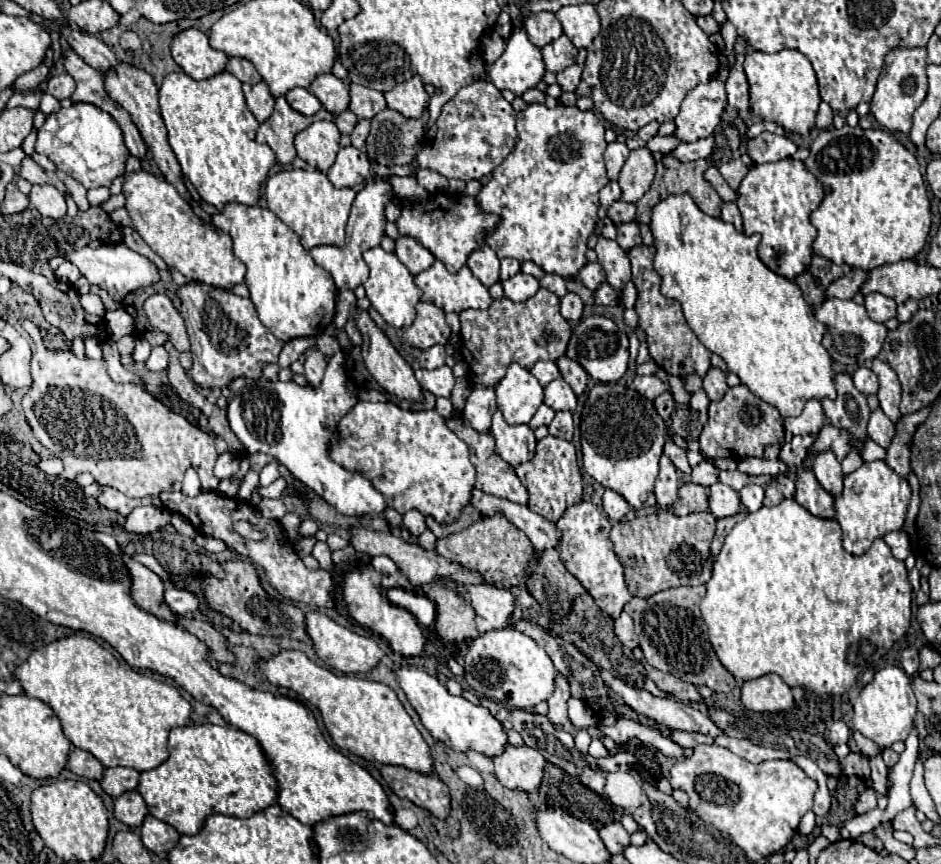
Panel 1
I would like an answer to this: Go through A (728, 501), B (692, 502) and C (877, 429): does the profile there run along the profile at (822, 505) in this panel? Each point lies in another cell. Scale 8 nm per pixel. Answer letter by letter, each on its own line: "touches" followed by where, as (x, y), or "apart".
A: apart
B: apart
C: apart

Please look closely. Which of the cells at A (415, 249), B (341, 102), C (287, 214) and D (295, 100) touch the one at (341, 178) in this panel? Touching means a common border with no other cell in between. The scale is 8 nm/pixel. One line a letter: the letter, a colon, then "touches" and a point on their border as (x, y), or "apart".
A: apart
B: apart
C: touches (334, 185)
D: apart

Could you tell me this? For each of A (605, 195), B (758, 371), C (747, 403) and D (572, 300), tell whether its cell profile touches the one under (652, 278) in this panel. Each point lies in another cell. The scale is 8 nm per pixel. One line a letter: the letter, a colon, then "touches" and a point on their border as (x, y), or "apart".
A: apart
B: touches (678, 302)
C: apart
D: apart

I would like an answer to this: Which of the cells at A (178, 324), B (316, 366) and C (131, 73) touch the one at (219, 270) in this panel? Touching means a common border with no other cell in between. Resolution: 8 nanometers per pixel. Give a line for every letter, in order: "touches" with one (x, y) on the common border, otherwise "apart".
A: apart
B: apart
C: touches (174, 188)

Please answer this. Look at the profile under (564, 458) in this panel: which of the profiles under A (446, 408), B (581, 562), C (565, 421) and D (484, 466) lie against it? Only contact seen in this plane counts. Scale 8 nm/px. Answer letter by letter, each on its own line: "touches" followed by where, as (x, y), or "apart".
A: apart
B: touches (566, 509)
C: touches (560, 437)
D: touches (522, 484)

